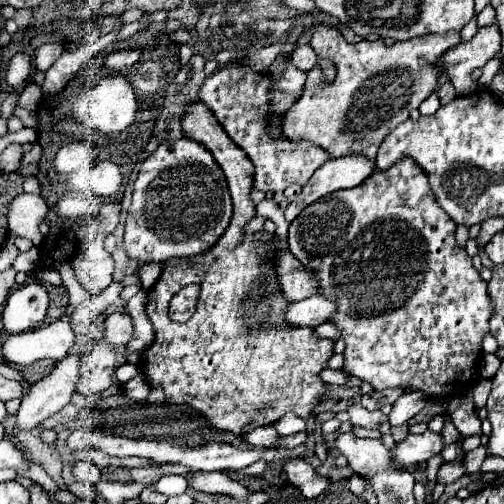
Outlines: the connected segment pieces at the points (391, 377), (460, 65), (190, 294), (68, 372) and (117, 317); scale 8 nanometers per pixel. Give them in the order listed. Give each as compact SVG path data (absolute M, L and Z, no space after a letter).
M402 159L388 171L372 173L370 179L366 179L364 183L360 183L354 189L334 191L332 195L318 199L316 203L312 203L312 207L304 209L300 213L300 217L296 217L290 223L290 237L288 237L290 253L304 267L310 267L316 273L316 277L320 281L320 293L324 297L330 297L338 305L338 311L330 319L330 323L334 323L336 327L342 329L342 337L346 341L344 369L350 375L368 381L374 389L404 385L406 391L424 391L426 395L432 395L432 397L450 397L450 395L468 391L474 385L474 381L478 379L478 365L482 359L480 345L482 345L482 337L490 333L488 319L492 317L492 305L490 305L490 297L488 297L488 289L486 289L488 283L482 281L480 273L474 269L472 259L468 257L466 249L458 247L458 243L454 239L456 223L452 223L452 219L446 215L446 211L444 209L440 211L440 209L442 207L436 203L434 195L430 193L430 185L428 185L424 171L420 167L416 167L416 163L412 163L412 159Z
M488 25L478 29L470 41L462 41L450 47L442 59L436 63L438 71L446 73L456 87L458 95L468 95L476 91L476 81L470 81L474 69L484 67L494 55L500 53L500 29L498 25Z
M186 285L182 287L170 301L170 319L184 323L192 317L196 303L200 297L200 287L198 285Z
M82 355L64 357L50 375L30 387L16 415L16 429L34 429L46 417L68 405L80 377L80 361Z
M112 313L110 317L104 319L106 331L104 331L104 339L108 343L112 343L114 347L126 345L132 339L134 333L134 325L128 313Z

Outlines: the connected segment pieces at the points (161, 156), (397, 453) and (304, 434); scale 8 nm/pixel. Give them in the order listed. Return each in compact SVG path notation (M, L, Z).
M182 137L178 141L162 143L144 163L134 183L132 205L128 209L124 247L128 255L140 263L146 261L168 261L172 257L192 257L204 253L220 239L220 235L230 225L232 199L228 191L226 177L212 157L212 153L198 141Z
M428 429L422 435L408 435L402 443L398 443L396 449L392 451L392 461L402 467L426 463L430 457L438 455L442 447L444 447L442 433L434 433Z
M300 431L300 433L294 433L294 435L290 435L290 437L280 437L280 441L282 441L286 447L290 447L290 449L304 445L306 439L308 439L308 431Z

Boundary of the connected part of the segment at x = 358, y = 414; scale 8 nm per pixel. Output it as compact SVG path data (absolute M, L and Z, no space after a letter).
M352 405L348 409L350 413L350 421L358 427L364 429L378 429L382 435L390 433L390 421L388 415L384 415L382 411L366 411L362 405Z

